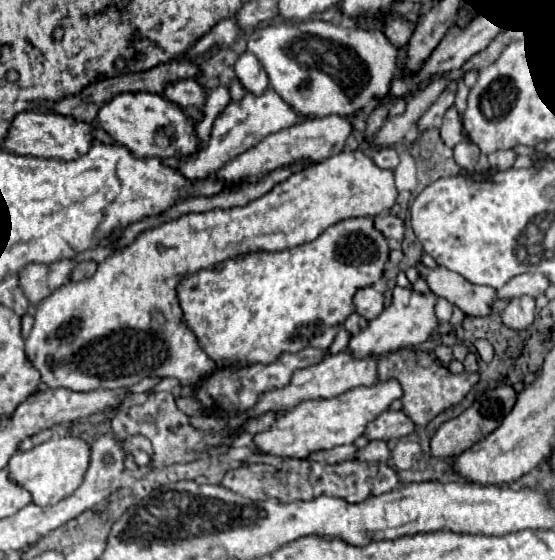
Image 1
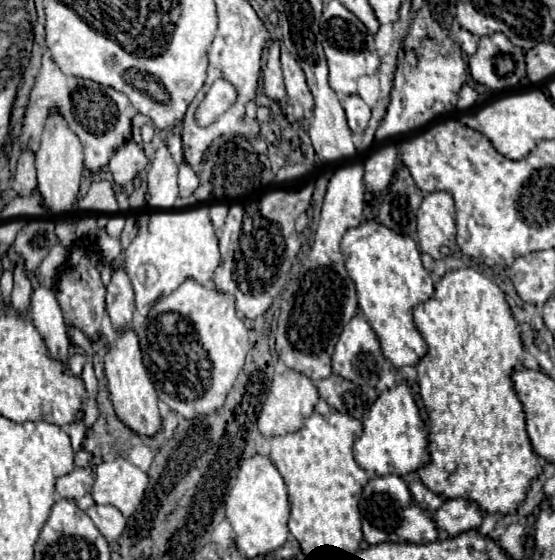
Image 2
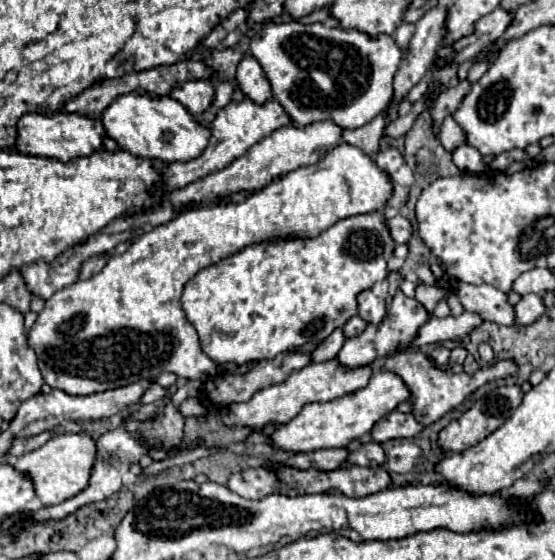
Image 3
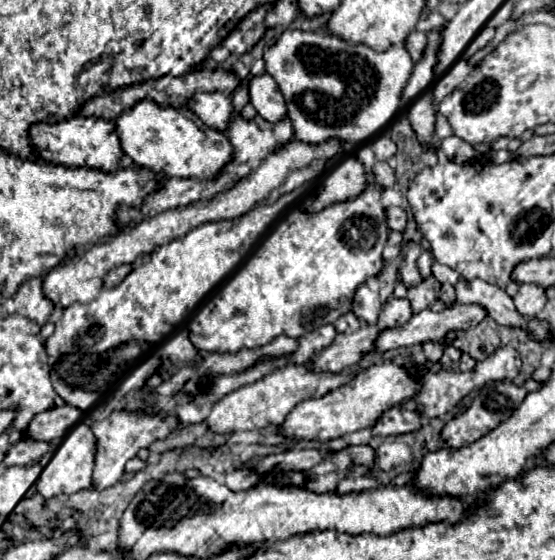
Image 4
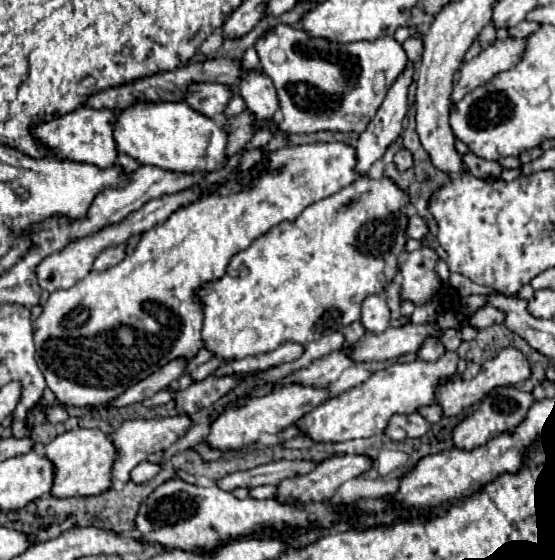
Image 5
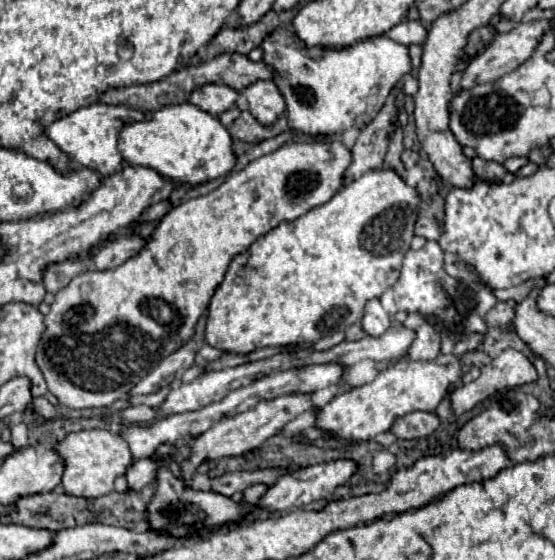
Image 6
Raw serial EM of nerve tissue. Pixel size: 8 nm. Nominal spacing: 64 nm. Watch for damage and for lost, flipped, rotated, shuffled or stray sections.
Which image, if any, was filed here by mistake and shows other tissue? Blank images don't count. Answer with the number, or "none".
2

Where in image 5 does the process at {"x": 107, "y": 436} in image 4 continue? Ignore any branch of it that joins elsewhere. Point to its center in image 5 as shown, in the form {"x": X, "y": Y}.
{"x": 137, "y": 439}

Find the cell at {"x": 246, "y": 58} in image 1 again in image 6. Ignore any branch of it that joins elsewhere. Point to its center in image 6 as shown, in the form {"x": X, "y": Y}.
{"x": 264, "y": 99}

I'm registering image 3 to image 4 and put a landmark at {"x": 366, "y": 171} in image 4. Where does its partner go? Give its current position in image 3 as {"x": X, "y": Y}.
{"x": 378, "y": 182}

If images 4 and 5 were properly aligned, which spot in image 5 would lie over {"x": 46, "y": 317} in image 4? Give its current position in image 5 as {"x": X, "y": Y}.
{"x": 31, "y": 303}

